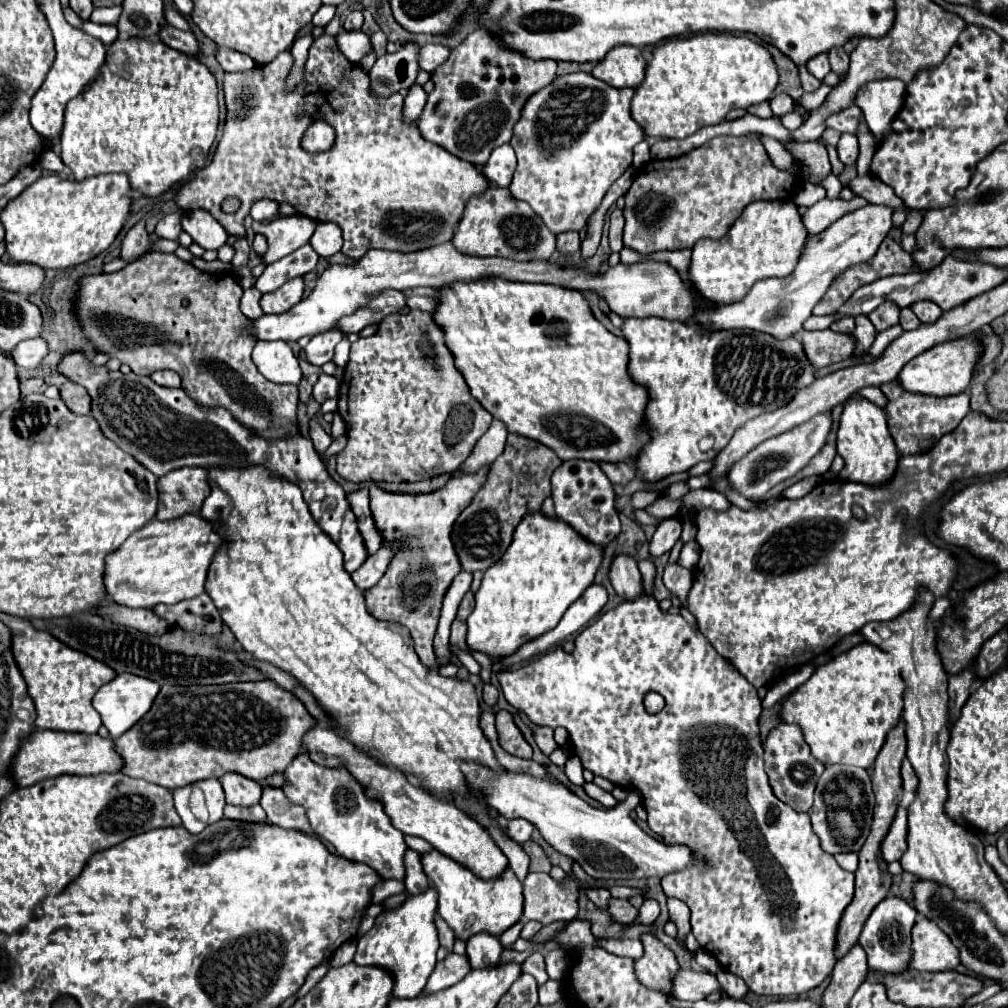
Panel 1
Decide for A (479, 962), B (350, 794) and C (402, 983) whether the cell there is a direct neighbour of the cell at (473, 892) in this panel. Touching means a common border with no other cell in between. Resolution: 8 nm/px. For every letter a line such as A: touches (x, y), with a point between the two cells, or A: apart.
A: touches (482, 933)
B: touches (424, 870)
C: touches (437, 897)

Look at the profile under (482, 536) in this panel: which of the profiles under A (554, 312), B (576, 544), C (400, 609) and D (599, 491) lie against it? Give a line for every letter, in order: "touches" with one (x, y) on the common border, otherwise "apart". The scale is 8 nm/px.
A: touches (538, 442)
B: touches (512, 537)
C: touches (456, 519)
D: touches (551, 476)

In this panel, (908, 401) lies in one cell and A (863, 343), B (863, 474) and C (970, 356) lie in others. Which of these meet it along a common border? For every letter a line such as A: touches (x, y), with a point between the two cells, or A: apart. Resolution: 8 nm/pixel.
A: apart
B: touches (890, 430)
C: touches (925, 394)

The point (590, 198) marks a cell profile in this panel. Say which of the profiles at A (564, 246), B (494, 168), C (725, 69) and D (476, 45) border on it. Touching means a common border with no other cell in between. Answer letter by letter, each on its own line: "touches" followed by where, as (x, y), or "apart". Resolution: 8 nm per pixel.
A: touches (566, 231)
B: touches (516, 163)
C: touches (630, 101)
D: touches (524, 106)

